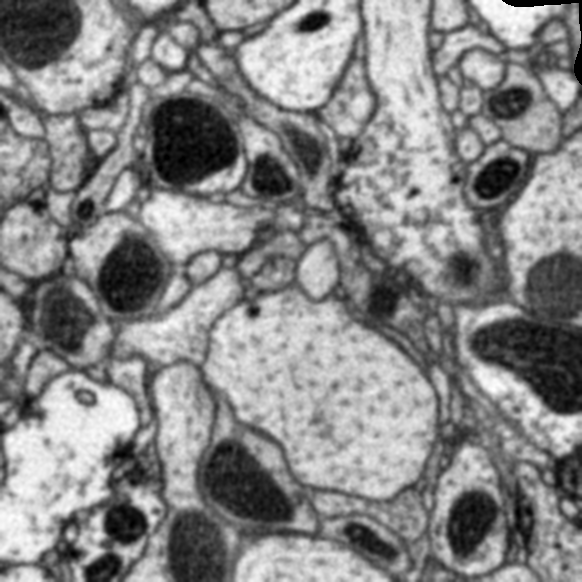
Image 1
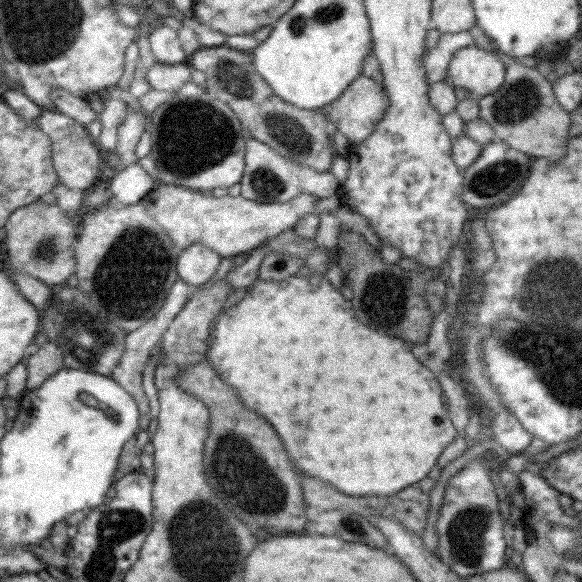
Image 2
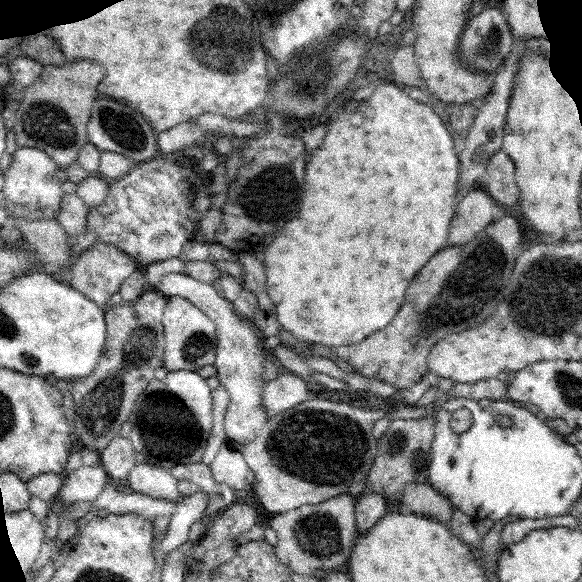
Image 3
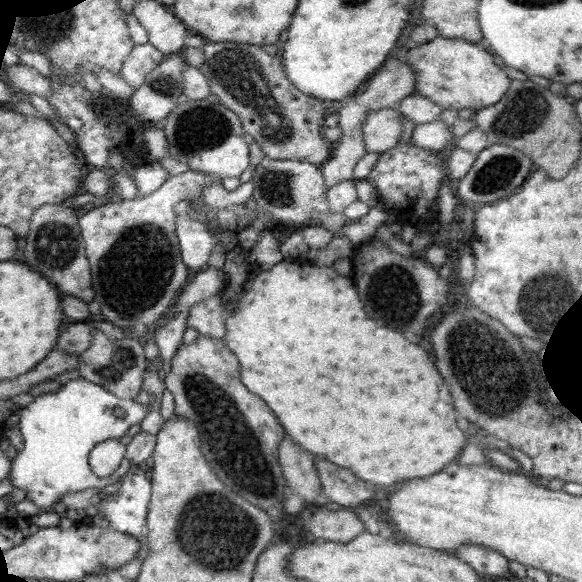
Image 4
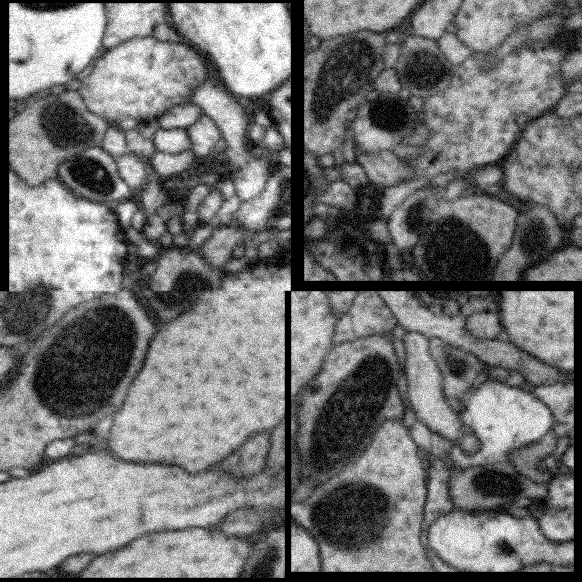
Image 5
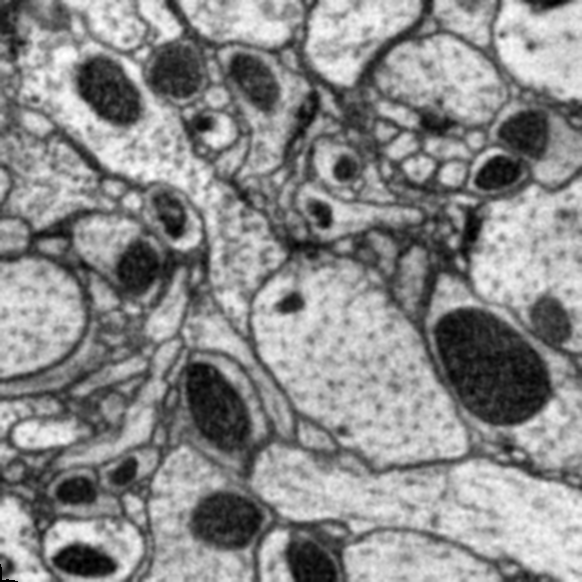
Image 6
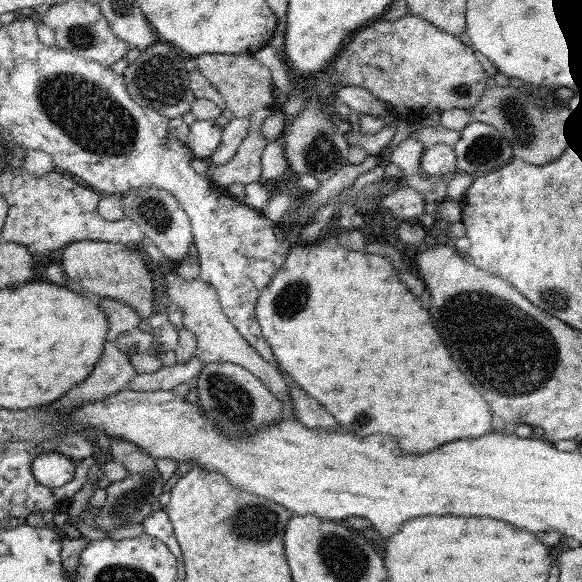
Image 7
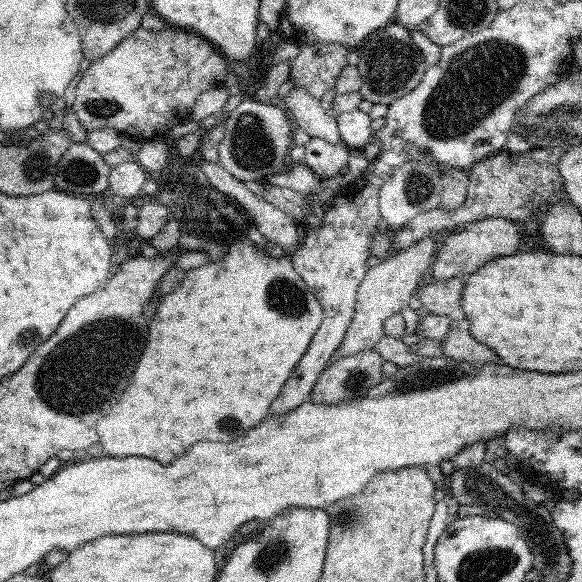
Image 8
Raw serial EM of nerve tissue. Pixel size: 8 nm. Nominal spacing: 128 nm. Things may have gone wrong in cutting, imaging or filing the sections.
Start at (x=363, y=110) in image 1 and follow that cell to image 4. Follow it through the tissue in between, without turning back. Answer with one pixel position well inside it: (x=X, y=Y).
(x=382, y=128)

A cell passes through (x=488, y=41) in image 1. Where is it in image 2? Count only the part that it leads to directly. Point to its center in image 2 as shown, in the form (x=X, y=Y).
(x=437, y=62)

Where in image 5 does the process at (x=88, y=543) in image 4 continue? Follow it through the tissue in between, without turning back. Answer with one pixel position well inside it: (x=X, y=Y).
(x=488, y=544)

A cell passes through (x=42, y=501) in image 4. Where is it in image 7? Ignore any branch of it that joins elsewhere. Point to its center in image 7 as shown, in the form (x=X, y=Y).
(x=52, y=470)

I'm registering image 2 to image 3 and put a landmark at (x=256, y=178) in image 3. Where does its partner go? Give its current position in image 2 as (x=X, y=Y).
(x=409, y=290)

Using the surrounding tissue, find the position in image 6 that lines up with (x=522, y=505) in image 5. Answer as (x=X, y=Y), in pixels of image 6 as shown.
(x=51, y=515)

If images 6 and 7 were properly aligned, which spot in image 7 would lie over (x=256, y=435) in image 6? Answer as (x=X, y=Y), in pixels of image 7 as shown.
(x=273, y=438)

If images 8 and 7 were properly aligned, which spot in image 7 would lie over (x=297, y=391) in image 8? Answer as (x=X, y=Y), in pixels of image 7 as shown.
(x=296, y=391)

